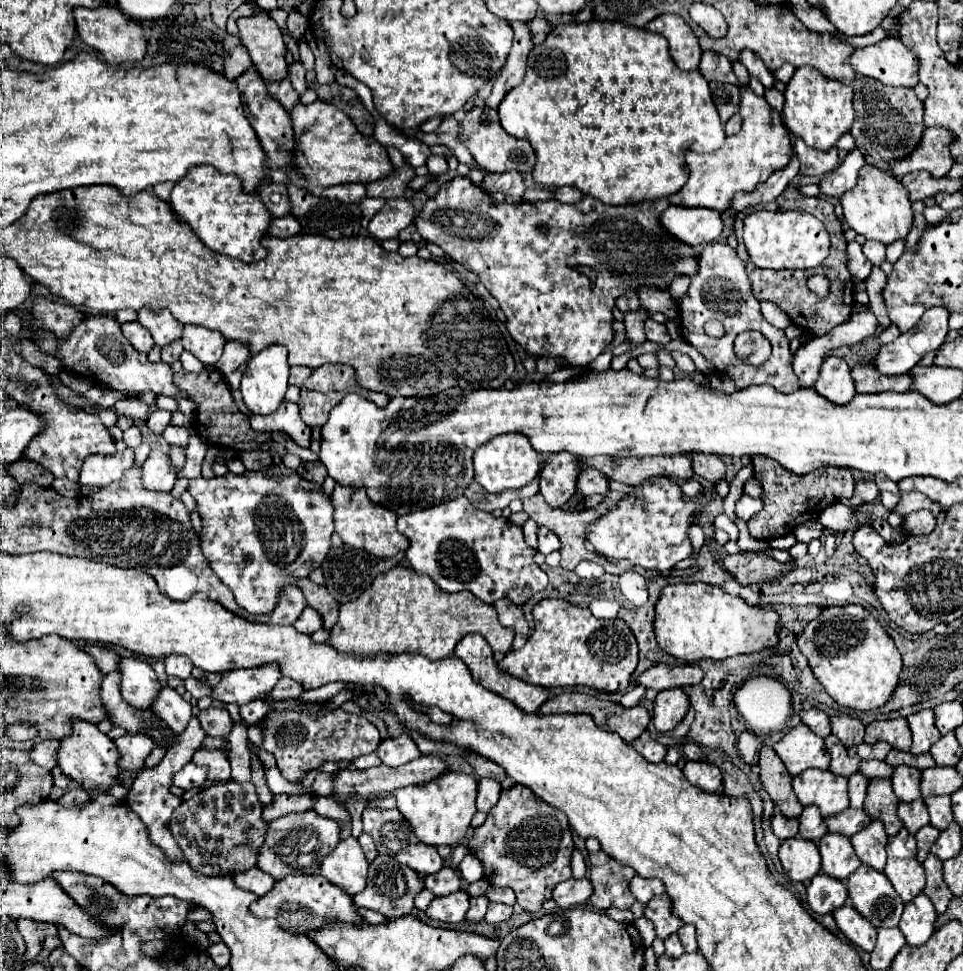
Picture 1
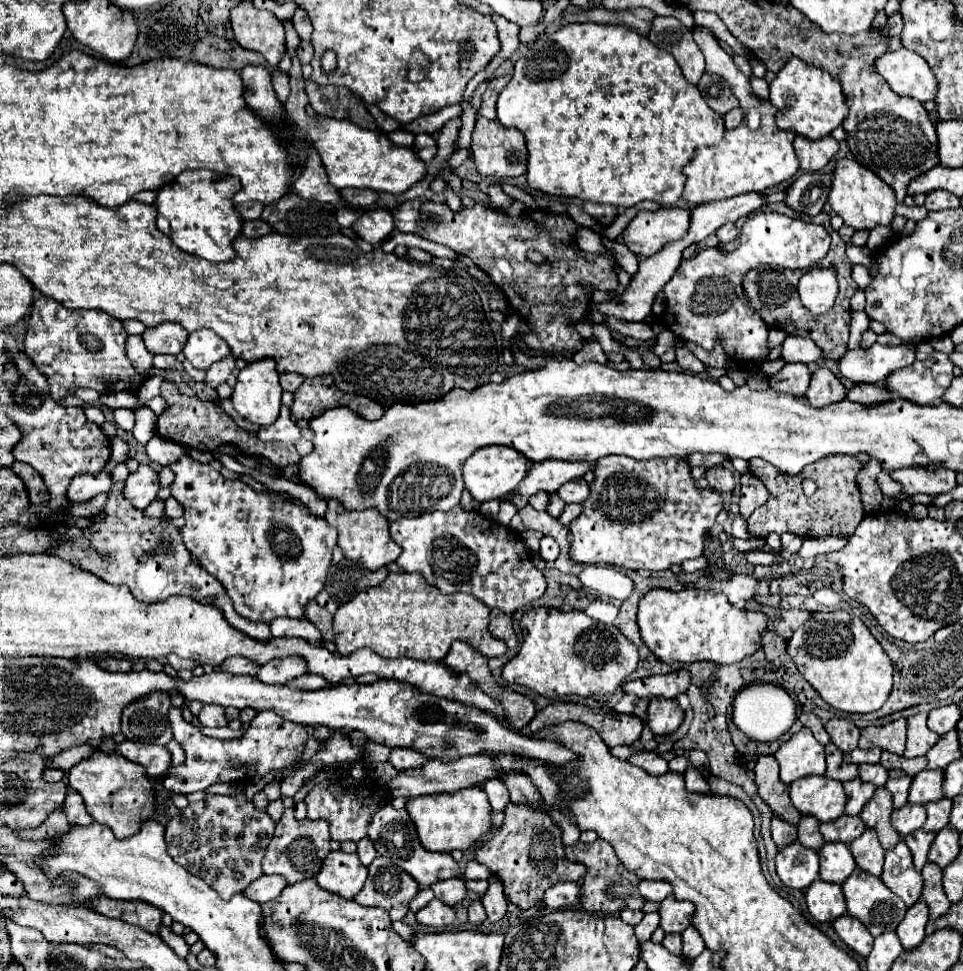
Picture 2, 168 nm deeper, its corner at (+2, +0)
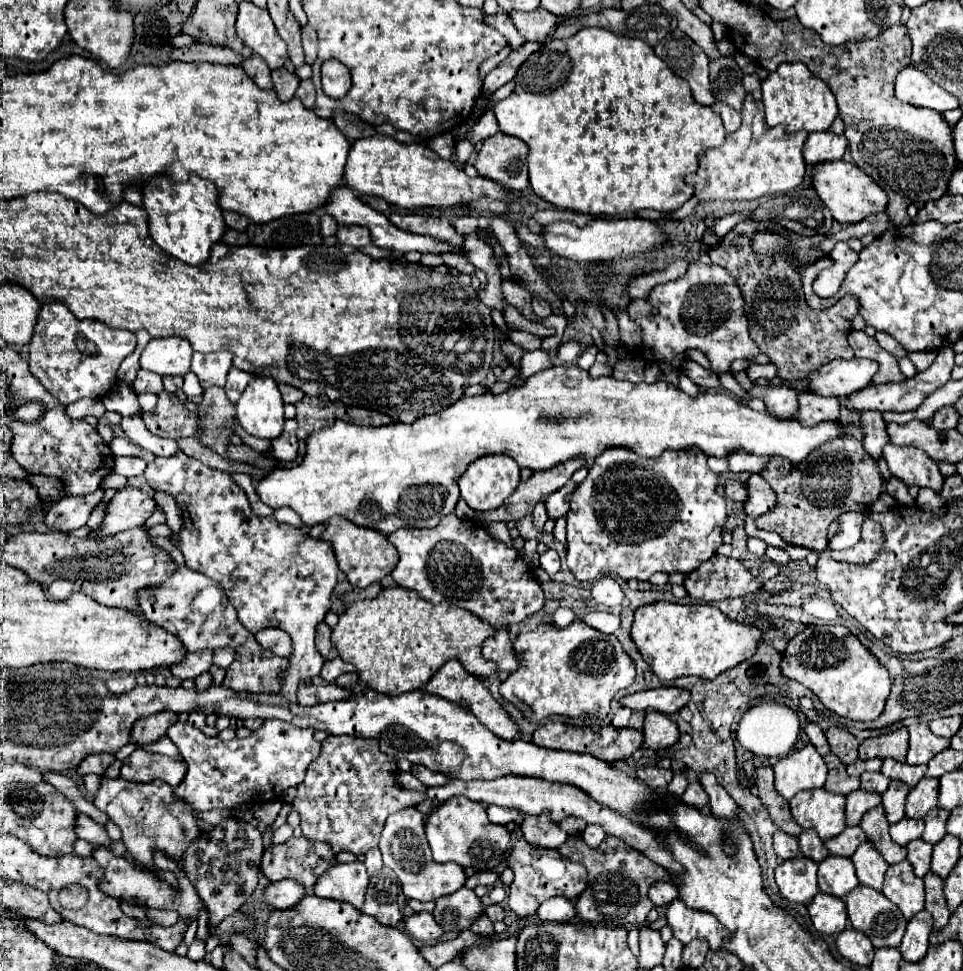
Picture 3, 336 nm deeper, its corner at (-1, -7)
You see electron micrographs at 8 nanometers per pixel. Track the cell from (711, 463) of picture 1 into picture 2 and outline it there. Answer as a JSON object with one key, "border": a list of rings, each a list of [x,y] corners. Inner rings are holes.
{"border":[[[711,467],[705,473],[711,489],[719,491],[719,493],[731,493],[735,489],[735,477],[733,471],[727,467]]]}

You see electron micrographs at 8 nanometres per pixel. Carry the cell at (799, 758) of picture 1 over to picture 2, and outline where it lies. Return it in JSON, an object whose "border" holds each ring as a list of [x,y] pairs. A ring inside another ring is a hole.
{"border":[[[803,727],[789,741],[785,741],[777,749],[775,759],[781,767],[781,781],[787,785],[807,775],[825,773],[823,745],[815,741],[813,733],[807,727]]]}

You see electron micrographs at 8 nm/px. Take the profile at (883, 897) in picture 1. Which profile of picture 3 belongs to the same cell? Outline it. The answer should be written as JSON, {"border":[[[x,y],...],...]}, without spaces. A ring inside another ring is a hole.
{"border":[[[856,886],[846,896],[846,910],[852,928],[866,934],[874,948],[900,946],[906,930],[906,920],[896,904],[892,904],[880,890]]]}

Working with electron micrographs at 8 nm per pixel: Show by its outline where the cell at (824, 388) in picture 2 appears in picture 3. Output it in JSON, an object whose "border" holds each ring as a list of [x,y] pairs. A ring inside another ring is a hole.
{"border":[[[806,390],[806,392],[800,392],[798,402],[800,402],[798,420],[804,426],[816,426],[822,420],[840,418],[840,400],[836,396],[820,396]]]}

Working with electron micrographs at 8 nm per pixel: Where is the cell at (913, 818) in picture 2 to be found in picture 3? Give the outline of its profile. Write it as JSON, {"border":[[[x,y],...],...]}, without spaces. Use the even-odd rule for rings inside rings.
{"border":[[[904,818],[896,824],[890,824],[890,836],[894,842],[898,842],[900,846],[906,846],[908,842],[920,838],[924,832],[924,820],[912,820],[912,818]]]}

